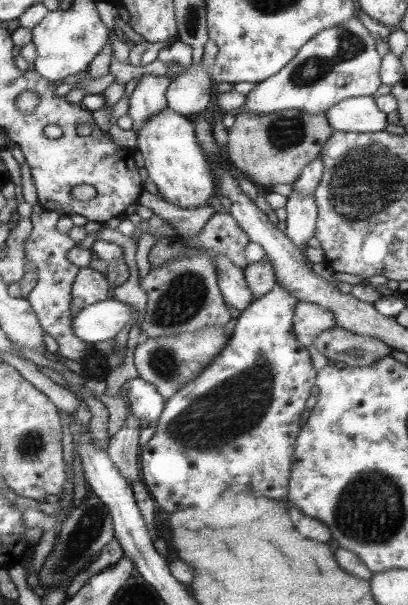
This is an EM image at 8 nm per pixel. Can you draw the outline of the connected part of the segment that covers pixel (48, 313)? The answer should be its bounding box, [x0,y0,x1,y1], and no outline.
[24,210,91,362]

